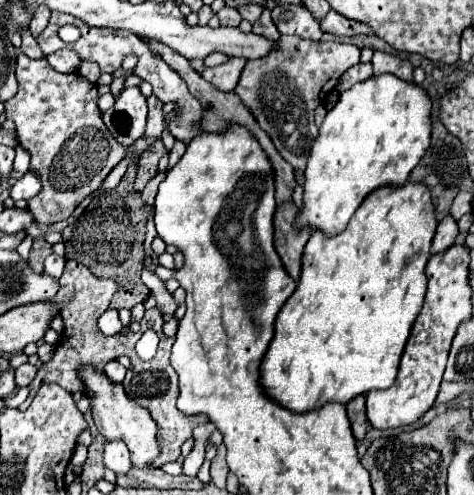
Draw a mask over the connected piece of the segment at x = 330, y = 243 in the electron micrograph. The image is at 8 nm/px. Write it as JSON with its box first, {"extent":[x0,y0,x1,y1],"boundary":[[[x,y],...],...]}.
{"extent":[259,182,435,414],"boundary":[[[407,182],[399,188],[379,188],[367,196],[341,234],[325,238],[315,230],[303,252],[299,284],[277,314],[275,336],[259,366],[263,392],[279,406],[303,414],[329,402],[347,404],[373,388],[389,388],[395,382],[411,324],[423,306],[427,290],[425,264],[431,256],[435,228],[431,194],[423,184]]]}

